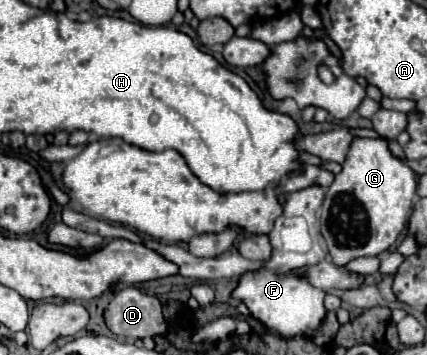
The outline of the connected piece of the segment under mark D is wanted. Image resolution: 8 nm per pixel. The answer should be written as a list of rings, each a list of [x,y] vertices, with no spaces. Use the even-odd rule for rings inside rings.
[[[134,286],[120,290],[112,298],[104,318],[116,336],[146,338],[166,332],[166,322],[158,298],[142,294]]]

